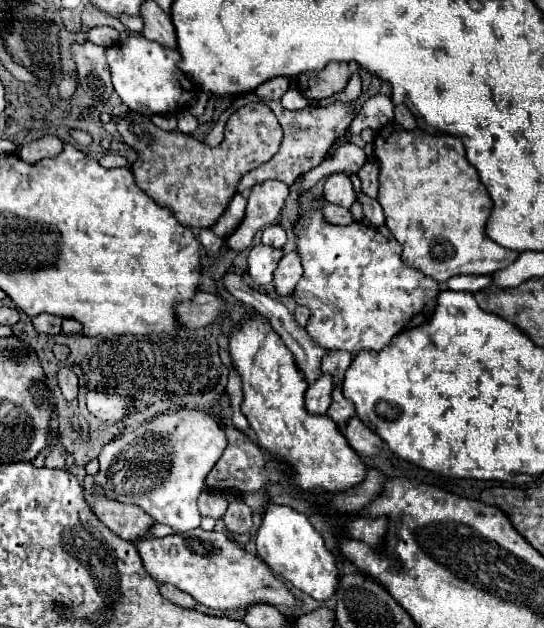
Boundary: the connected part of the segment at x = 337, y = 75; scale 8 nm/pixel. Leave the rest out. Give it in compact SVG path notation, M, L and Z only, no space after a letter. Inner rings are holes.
M328 64L324 72L304 72L298 76L298 88L308 100L322 100L342 92L350 80L348 64Z

